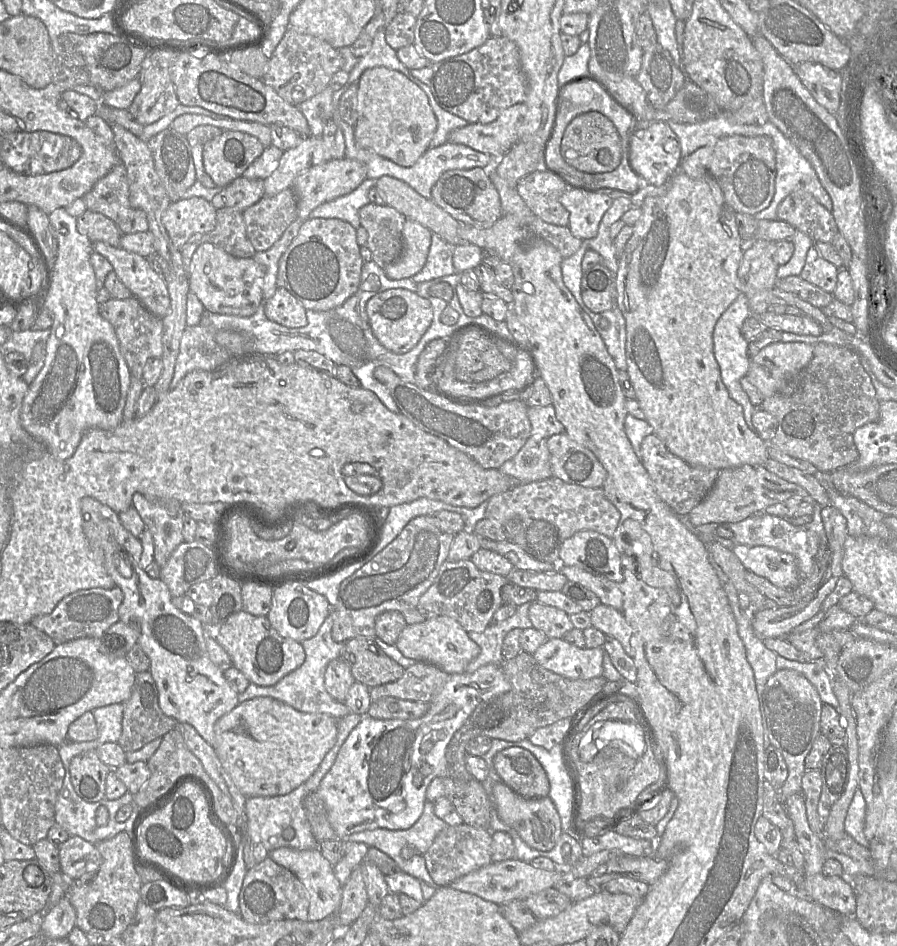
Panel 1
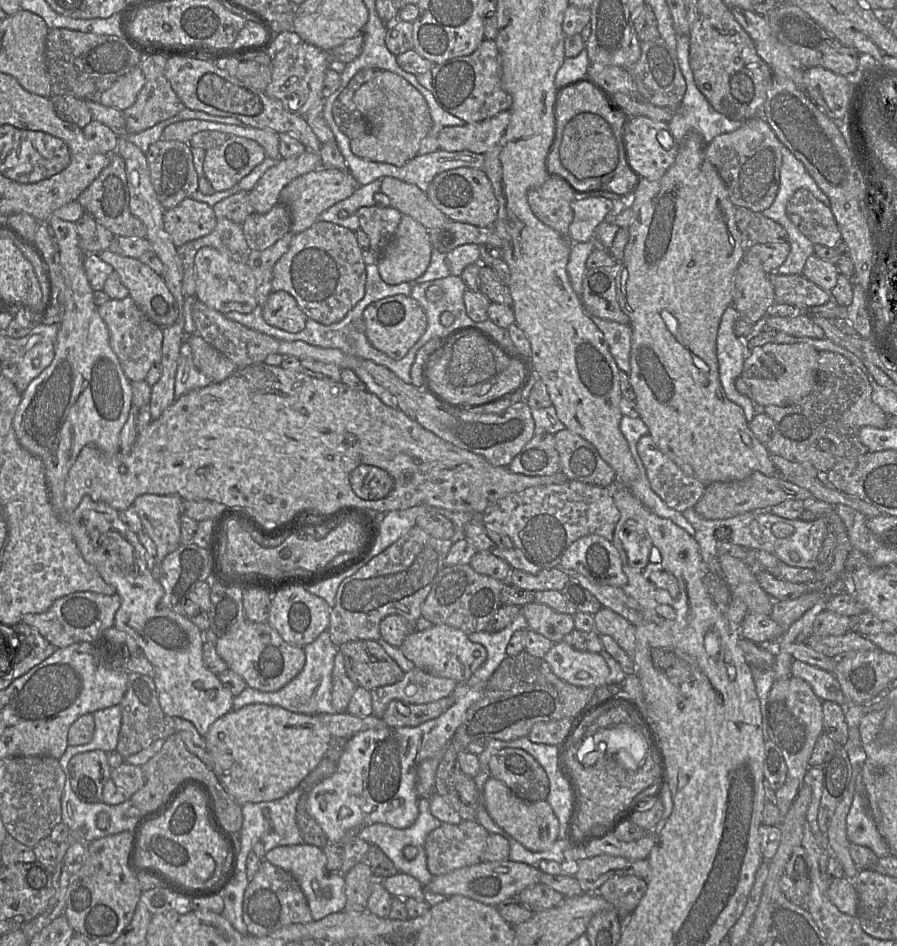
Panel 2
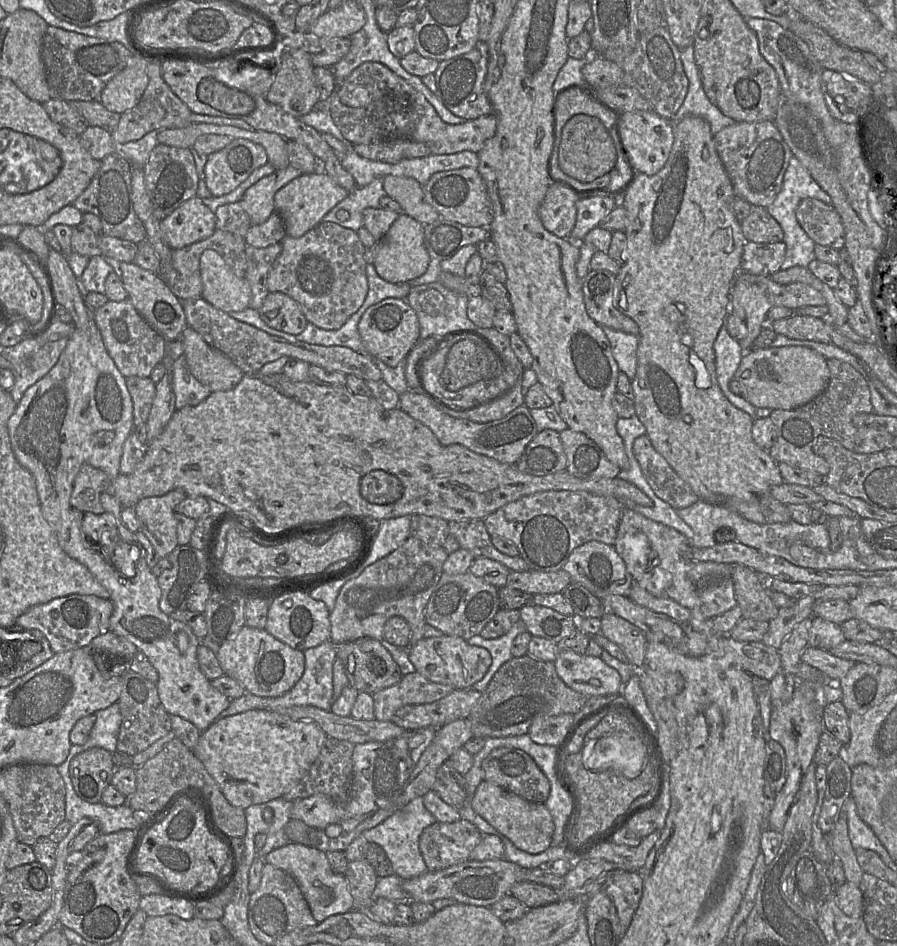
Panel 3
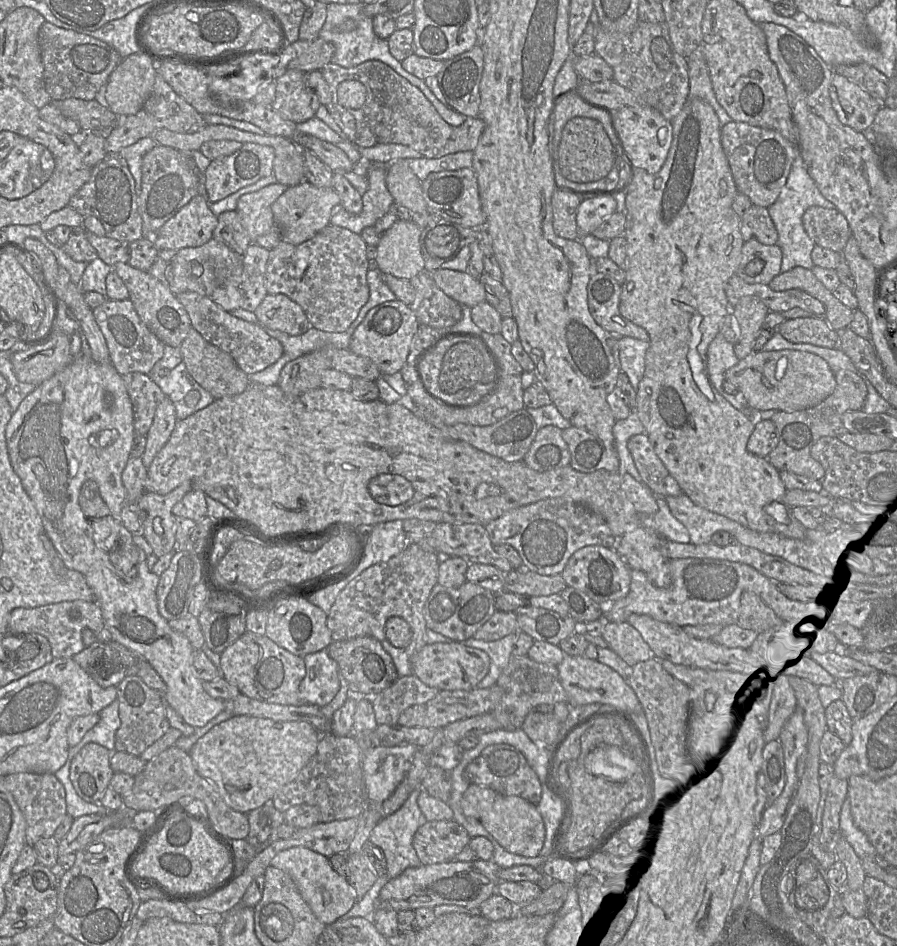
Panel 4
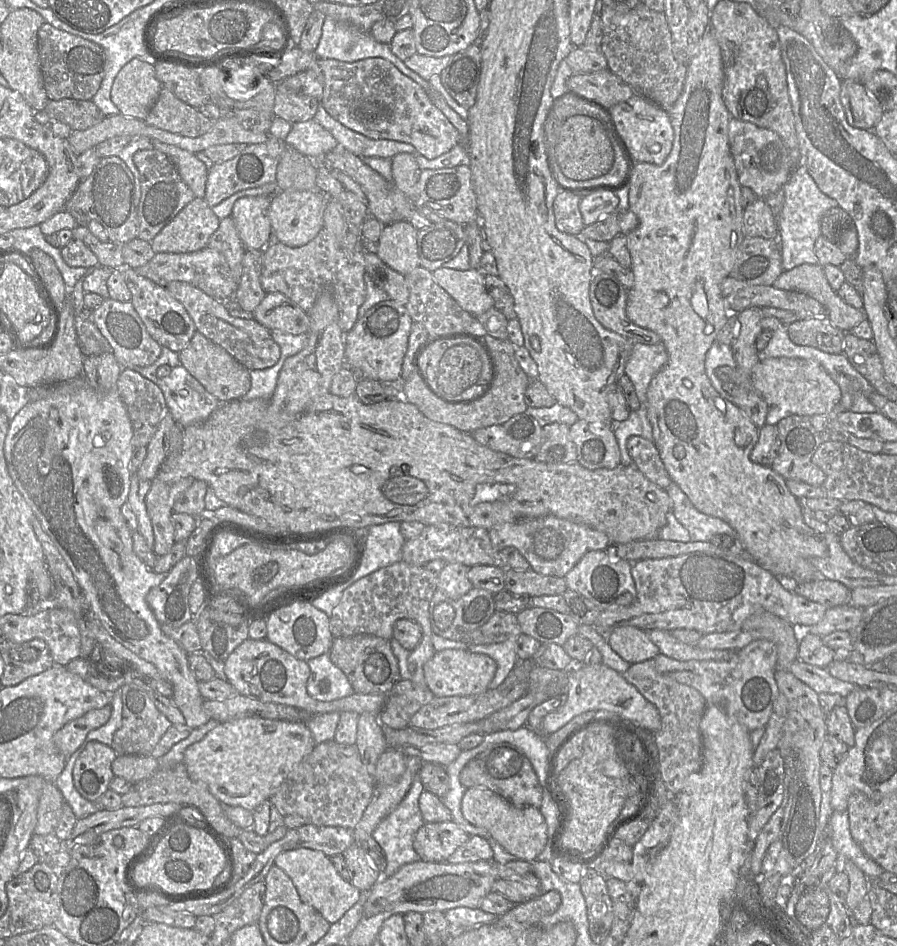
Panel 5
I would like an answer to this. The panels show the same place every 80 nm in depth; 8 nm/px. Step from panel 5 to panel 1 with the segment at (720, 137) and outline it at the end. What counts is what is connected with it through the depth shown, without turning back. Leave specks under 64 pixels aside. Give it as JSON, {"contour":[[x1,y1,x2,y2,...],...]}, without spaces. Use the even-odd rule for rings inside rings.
{"contour":[[677,170,670,178,670,189,662,196,647,197,640,206,642,215,633,226,633,234,627,242,624,252,619,260,619,269,616,276,617,304,626,323,626,359,627,373,636,393,636,399,643,410,646,421,653,428,665,444,667,449,675,456,696,467,717,469,737,468,743,465,764,466,770,458,765,442,755,431,746,424,742,406,734,401,725,387,719,365,714,355,713,331,722,314,733,304,741,293,739,289,738,269,743,257,745,244,738,233,735,220,735,211,725,201,722,190,712,176,691,178,683,171]]}

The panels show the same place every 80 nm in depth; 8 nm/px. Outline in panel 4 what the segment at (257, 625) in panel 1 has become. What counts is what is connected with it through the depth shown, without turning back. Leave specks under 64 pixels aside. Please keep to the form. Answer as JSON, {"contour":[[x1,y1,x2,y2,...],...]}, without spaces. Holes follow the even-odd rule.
{"contour":[[246,631,220,654,220,664,221,676,245,696,271,704,305,704,299,696,299,685,306,674,303,657,280,647,266,635]]}

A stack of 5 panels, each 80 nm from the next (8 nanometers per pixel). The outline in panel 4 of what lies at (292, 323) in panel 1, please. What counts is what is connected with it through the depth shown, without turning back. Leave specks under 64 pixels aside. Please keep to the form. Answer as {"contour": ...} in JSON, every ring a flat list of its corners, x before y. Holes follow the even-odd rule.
{"contour":[[267,294,254,311,261,326,300,336,311,327,299,304,284,294]]}

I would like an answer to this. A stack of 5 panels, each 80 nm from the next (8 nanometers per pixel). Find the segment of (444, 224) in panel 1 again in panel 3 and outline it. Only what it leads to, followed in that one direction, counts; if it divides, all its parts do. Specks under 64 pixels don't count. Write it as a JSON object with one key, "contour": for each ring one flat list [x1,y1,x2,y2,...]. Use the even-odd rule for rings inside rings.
{"contour":[[387,175,383,177,386,196,398,202,404,214,421,224,431,224,440,214,425,200,423,186,414,178]]}

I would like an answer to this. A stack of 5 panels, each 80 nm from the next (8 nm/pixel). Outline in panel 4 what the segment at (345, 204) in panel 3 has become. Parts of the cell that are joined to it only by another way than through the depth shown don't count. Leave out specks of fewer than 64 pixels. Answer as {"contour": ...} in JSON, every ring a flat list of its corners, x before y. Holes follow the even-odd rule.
{"contour":[[372,163,367,173,368,189,361,196,362,210,359,214,348,213,342,206,330,218,330,224,344,227,356,234,389,212,389,207,394,202,386,186,386,171,389,164]]}

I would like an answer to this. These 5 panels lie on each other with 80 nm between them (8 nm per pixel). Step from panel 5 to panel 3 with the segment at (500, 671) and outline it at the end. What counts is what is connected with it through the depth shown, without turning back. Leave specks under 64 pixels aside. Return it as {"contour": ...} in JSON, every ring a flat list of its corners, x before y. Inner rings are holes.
{"contour":[[520,619,506,634,499,638,485,639,481,635,475,635,467,640,467,642,471,645,487,649,492,657,491,665,486,674,480,681,476,682,471,689,481,693,486,689,500,666,513,657,511,655,511,646,515,637,525,631,527,631,526,625]]}

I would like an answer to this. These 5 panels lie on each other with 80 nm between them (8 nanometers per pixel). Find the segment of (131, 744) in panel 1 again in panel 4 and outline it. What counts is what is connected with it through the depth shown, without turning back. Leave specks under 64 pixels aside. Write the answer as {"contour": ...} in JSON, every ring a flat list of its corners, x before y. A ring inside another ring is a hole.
{"contour":[[137,675,124,678,116,689,121,725,115,735,115,750,140,756,171,727,166,716,163,694,148,687]]}

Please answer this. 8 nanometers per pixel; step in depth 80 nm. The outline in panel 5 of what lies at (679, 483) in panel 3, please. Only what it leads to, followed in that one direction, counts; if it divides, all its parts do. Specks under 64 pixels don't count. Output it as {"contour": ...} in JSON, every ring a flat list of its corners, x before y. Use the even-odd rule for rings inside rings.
{"contour":[[632,436,627,441,627,451,633,463,651,482,663,489,672,483,653,442,642,436]]}

